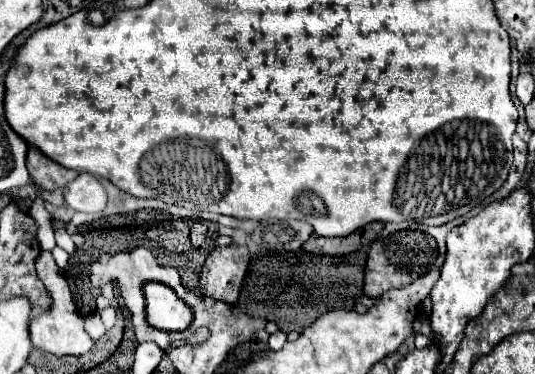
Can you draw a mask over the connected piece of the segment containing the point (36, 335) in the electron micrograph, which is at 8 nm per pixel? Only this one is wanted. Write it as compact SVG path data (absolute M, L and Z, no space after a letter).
M50 251L40 253L40 257L36 259L36 271L38 271L38 277L42 279L42 283L46 285L46 289L52 295L52 307L48 311L44 311L42 315L32 319L32 323L30 323L32 345L42 349L42 351L54 353L54 355L84 355L86 351L92 349L94 341L84 333L82 317L80 317L80 313L78 313L78 309L76 309L76 305L72 301L70 287L68 287L68 283L64 279L64 273L54 263Z

